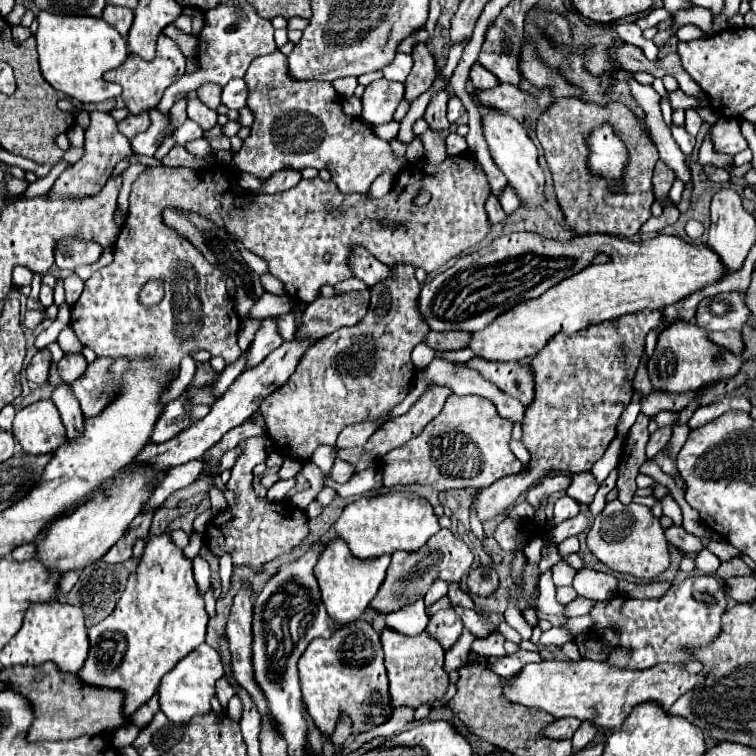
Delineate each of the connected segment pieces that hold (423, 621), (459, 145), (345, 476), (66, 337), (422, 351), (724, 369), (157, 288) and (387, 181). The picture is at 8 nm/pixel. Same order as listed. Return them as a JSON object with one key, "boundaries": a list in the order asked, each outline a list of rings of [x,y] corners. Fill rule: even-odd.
{"boundaries":[[[[417,600],[413,606],[407,606],[405,610],[397,610],[385,616],[385,622],[389,628],[393,628],[395,632],[407,634],[407,636],[417,636],[425,630],[429,618],[425,614],[424,600]]],[[[449,134],[447,140],[445,140],[445,144],[447,144],[447,156],[457,156],[457,154],[461,154],[461,152],[467,150],[467,142],[459,134]]],[[[337,458],[335,464],[333,464],[333,468],[331,468],[331,472],[327,474],[327,478],[331,478],[333,482],[347,482],[353,474],[355,474],[353,472],[353,466],[349,462]]],[[[69,326],[61,330],[61,334],[59,334],[59,338],[57,338],[57,344],[61,346],[61,350],[63,350],[65,354],[79,354],[79,352],[83,350],[83,344],[77,340],[75,332],[73,332]]],[[[417,344],[415,346],[415,350],[413,350],[413,364],[415,364],[415,368],[417,370],[421,370],[421,368],[425,368],[433,358],[435,358],[435,350],[433,348],[429,348],[427,344]]],[[[679,320],[677,324],[669,326],[665,332],[661,332],[657,340],[657,348],[653,358],[647,364],[647,372],[653,384],[653,390],[663,392],[687,392],[687,390],[699,390],[701,386],[719,380],[719,378],[731,378],[741,368],[741,358],[733,356],[727,350],[721,350],[713,342],[707,340],[705,330],[699,328],[693,322]]],[[[149,280],[149,282],[145,284],[145,288],[141,290],[141,294],[139,294],[139,300],[141,300],[141,304],[145,304],[145,306],[149,308],[149,306],[153,306],[153,304],[159,304],[161,296],[163,296],[161,282],[159,282],[159,280]]],[[[385,172],[383,176],[379,176],[379,178],[373,182],[373,186],[371,186],[371,190],[367,192],[367,196],[369,196],[369,198],[383,198],[383,196],[391,190],[391,184],[393,184],[393,174],[391,174],[391,172]]]]}

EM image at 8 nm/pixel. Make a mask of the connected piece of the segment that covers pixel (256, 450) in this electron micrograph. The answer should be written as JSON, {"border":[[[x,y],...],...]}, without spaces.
{"border":[[[265,436],[249,438],[241,442],[245,446],[245,454],[239,456],[231,470],[231,480],[227,482],[227,490],[235,492],[235,504],[227,506],[225,510],[217,512],[205,530],[205,542],[211,554],[223,556],[231,554],[233,566],[249,566],[255,572],[263,570],[265,562],[271,562],[279,558],[281,554],[291,552],[295,546],[299,546],[307,534],[307,516],[303,510],[289,502],[271,502],[267,498],[259,498],[253,490],[253,466],[265,462]]]}

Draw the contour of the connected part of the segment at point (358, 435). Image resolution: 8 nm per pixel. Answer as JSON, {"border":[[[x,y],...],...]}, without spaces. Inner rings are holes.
{"border":[[[379,420],[375,422],[361,422],[361,424],[353,424],[353,426],[347,426],[339,438],[337,438],[337,448],[353,448],[353,446],[363,446],[369,436],[377,430],[377,424]]]}

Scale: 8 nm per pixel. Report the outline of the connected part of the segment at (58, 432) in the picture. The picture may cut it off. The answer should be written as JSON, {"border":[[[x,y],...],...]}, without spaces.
{"border":[[[51,400],[35,402],[15,414],[13,436],[25,452],[45,454],[65,444],[65,426]]]}

